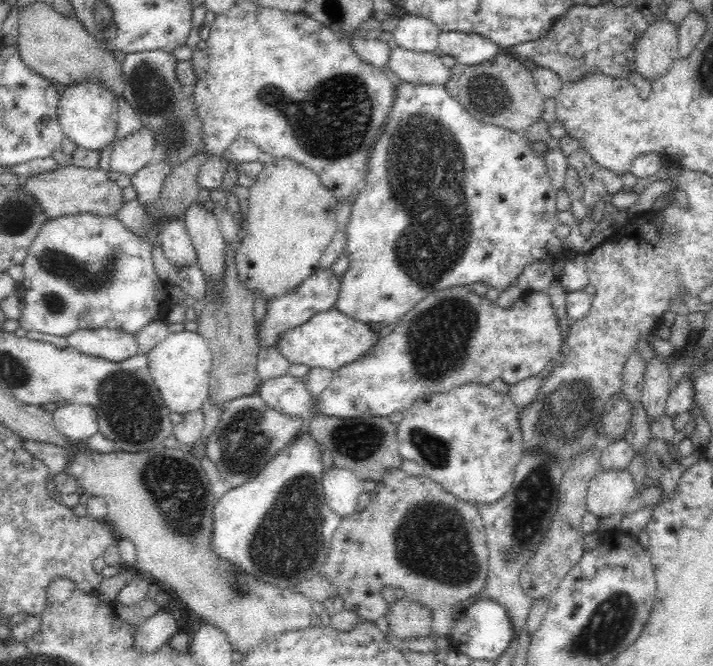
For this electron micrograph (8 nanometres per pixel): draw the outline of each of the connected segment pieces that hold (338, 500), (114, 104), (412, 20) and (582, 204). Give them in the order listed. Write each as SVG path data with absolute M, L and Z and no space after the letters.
M323 468L322 486L326 504L342 518L355 512L365 485L350 470L338 468Z
M80 81L66 86L59 96L58 120L63 134L85 150L102 151L116 138L119 102L100 81Z
M406 13L397 18L395 44L406 50L432 52L438 46L440 29L428 18Z
M564 136L564 138L555 140L554 143L558 148L561 148L567 158L568 167L563 189L570 196L570 201L572 201L570 211L574 216L574 220L579 223L581 220L584 220L584 218L592 215L594 207L600 200L602 201L602 197L607 194L614 195L620 191L623 186L622 176L600 167L593 158L586 153L586 150L582 147L579 140L571 138L570 136Z

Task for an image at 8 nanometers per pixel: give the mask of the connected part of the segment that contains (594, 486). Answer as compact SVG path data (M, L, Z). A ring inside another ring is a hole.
M602 469L596 473L587 488L587 510L594 516L606 518L624 512L636 495L636 483L630 471Z

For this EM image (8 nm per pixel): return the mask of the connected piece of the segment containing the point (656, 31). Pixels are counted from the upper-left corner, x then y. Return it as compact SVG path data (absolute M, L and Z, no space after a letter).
M666 15L648 23L647 29L636 43L635 67L638 73L646 79L653 81L657 76L663 75L678 56L678 32L679 26L668 21Z

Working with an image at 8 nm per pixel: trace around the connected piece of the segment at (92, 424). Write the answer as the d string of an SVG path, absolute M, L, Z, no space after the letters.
M66 403L54 410L53 423L70 441L91 437L99 431L95 407L89 404Z

